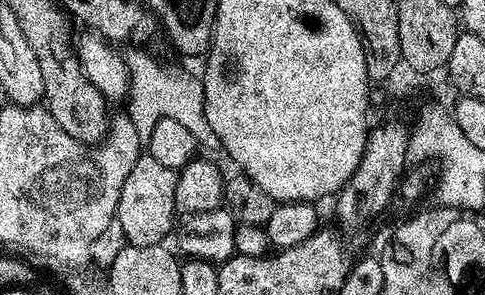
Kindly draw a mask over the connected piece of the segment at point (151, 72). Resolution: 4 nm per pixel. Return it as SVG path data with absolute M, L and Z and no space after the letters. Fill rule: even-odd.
M130 48L125 51L124 57L126 67L130 70L130 93L128 103L128 113L130 119L136 124L136 132L140 132L143 140L148 140L152 136L152 128L156 128L156 124L160 124L160 120L176 120L179 124L184 124L184 128L188 128L188 132L192 132L192 136L196 136L199 147L217 151L219 149L218 137L216 132L212 132L212 128L208 124L208 120L204 116L204 88L201 81L197 77L194 78L190 74L185 74L182 70L173 70L170 66L165 66L162 62L157 62L150 54L145 54L145 49Z

